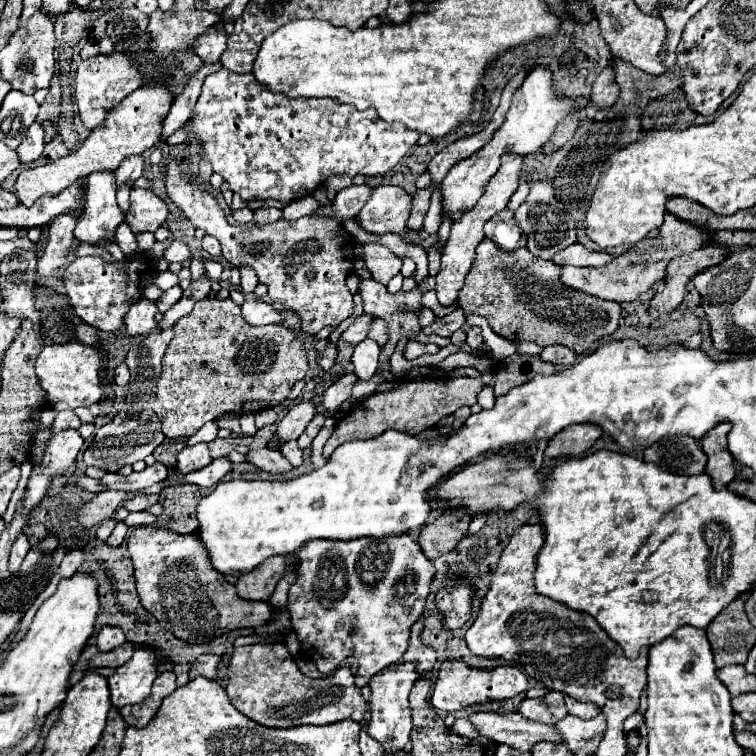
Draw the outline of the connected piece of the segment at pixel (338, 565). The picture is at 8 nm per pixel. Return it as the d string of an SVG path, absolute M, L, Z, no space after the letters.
M410 534L384 536L380 540L310 540L296 552L298 578L290 586L288 610L292 616L292 630L302 642L302 654L316 662L324 674L334 672L342 660L356 658L356 686L368 686L372 676L380 674L390 664L398 662L408 648L410 626L422 616L430 582L436 574L434 564L420 552L418 542Z

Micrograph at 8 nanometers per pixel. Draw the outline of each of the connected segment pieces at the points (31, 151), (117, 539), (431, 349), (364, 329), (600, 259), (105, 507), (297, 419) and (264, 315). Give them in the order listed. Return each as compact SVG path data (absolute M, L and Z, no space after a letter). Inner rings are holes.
M34 122L28 132L26 132L26 138L22 140L22 144L18 146L18 156L20 156L20 162L36 162L40 158L44 150L44 130L38 122Z
M118 522L116 528L114 528L114 532L110 534L110 538L106 540L106 544L108 544L108 546L120 546L120 544L126 540L126 536L128 536L128 528L126 528L126 524Z
M408 340L403 351L403 356L407 360L414 360L424 354L436 354L440 350L440 346L436 344L421 344L417 341Z
M362 314L362 316L358 316L358 318L354 320L354 324L352 324L348 330L344 330L342 340L348 342L348 344L358 344L358 342L362 342L362 340L368 336L368 330L370 330L370 324L374 322L374 318L376 318L376 316L372 316L372 314Z
M572 244L564 250L560 250L552 262L558 264L558 266L592 266L592 268L598 268L598 266L606 266L614 260L614 256L606 254L606 252L592 252L592 250L586 250L582 244Z
M104 490L98 492L92 500L88 500L86 504L82 504L76 510L76 520L82 528L94 528L96 524L100 524L102 520L108 520L114 516L116 508L126 500L126 492L118 492L118 490Z
M302 400L298 402L280 422L278 422L278 438L282 440L296 440L304 430L306 426L310 424L310 420L318 414L316 410L316 404L312 400Z
M244 300L242 316L252 326L264 326L272 322L282 322L282 312L262 300Z

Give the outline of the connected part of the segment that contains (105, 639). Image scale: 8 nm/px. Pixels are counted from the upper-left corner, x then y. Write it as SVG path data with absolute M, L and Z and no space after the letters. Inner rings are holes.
M104 626L98 636L96 636L96 646L102 650L102 652L110 652L114 648L118 648L120 644L126 642L126 636L120 628L116 626Z

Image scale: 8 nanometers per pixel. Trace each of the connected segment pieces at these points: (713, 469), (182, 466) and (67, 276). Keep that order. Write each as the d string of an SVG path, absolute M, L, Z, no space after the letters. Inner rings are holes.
M720 422L702 438L702 450L708 456L706 474L710 474L718 490L728 486L728 482L736 474L734 458L728 452L728 442L726 442L728 432L730 432L730 422Z
M196 444L196 446L186 446L178 458L176 458L176 470L180 474L190 474L194 470L200 470L212 462L208 446L206 444Z
M130 256L124 262L104 262L102 258L76 258L64 272L64 288L70 300L70 306L76 310L78 318L86 324L116 332L124 324L124 314L128 308L142 296L148 280L156 274L154 258L150 256Z

